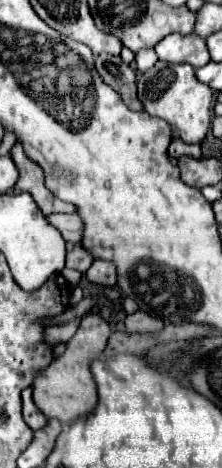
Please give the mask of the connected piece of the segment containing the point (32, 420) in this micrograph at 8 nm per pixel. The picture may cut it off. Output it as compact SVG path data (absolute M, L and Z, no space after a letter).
M28 387L21 393L22 398L22 415L26 424L32 428L32 430L38 430L42 428L42 424L46 424L46 416L36 408L32 398L32 387Z

